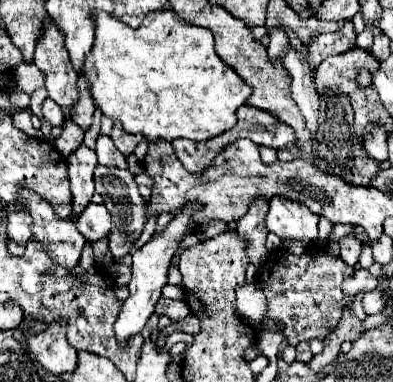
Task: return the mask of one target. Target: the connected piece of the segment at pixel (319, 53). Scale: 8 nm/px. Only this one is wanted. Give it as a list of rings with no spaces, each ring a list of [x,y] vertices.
[[[347,21],[345,27],[341,27],[335,33],[321,33],[319,37],[315,37],[307,47],[307,61],[311,69],[317,69],[317,65],[329,57],[329,55],[337,55],[337,53],[345,53],[347,49],[355,47],[355,31],[353,31],[353,23]]]

